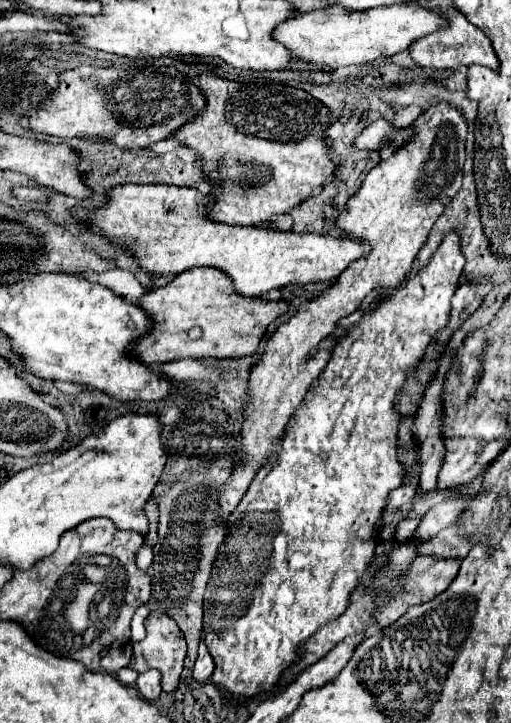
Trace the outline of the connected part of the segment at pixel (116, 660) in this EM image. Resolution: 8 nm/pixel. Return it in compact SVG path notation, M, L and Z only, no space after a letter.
M131 645L109 649L107 655L101 659L101 667L107 673L117 673L121 667L127 667L129 659L131 659Z

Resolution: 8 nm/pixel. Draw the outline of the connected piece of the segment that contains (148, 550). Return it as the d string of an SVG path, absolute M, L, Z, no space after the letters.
M146 543L141 546L141 549L135 554L137 567L141 569L147 569L153 561L153 548Z

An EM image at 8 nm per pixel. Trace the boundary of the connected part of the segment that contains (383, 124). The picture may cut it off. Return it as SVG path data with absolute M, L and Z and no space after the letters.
M377 119L355 137L353 147L365 151L381 151L383 147L391 147L395 151L397 147L409 143L411 137L413 137L411 127L395 127L387 119Z

